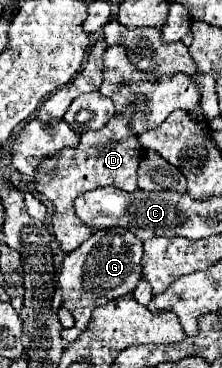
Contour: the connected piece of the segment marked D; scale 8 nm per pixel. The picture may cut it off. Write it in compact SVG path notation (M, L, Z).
M113 116L101 130L85 132L79 136L79 144L75 148L61 150L59 154L45 158L41 166L35 170L35 190L43 194L51 204L51 228L57 244L65 254L77 250L95 230L83 224L73 210L73 200L87 190L95 190L101 186L115 186L119 190L133 192L137 190L137 160L141 160L141 144L133 134L129 134L129 126L125 126L125 118Z

